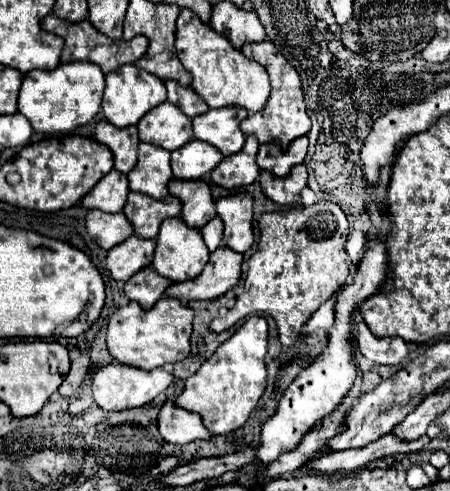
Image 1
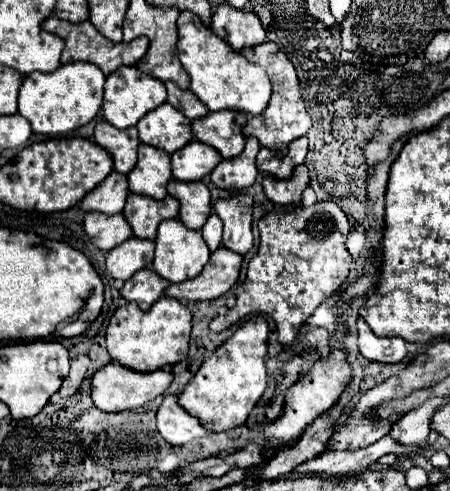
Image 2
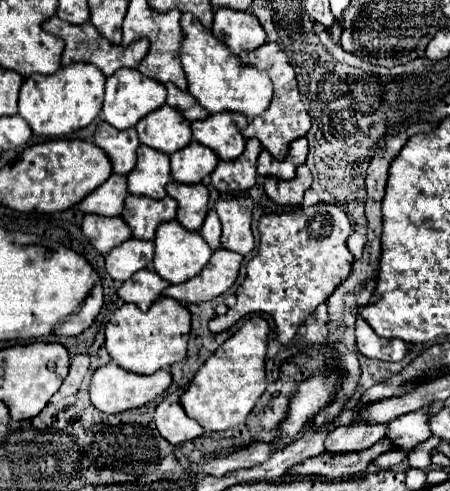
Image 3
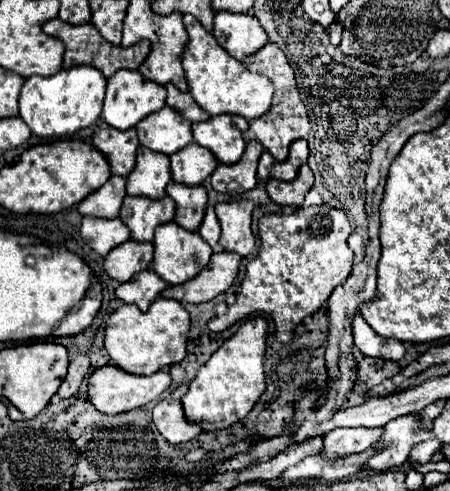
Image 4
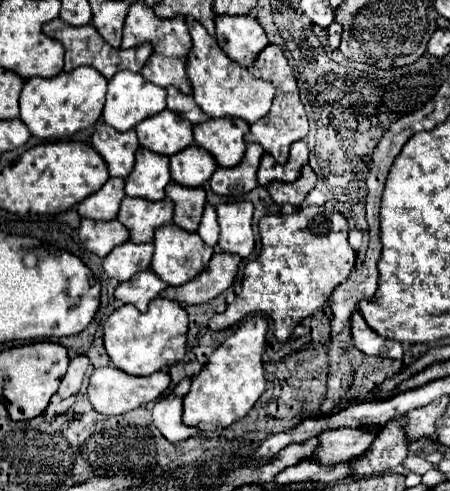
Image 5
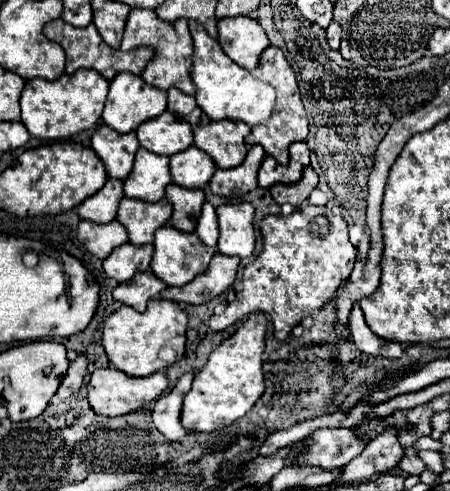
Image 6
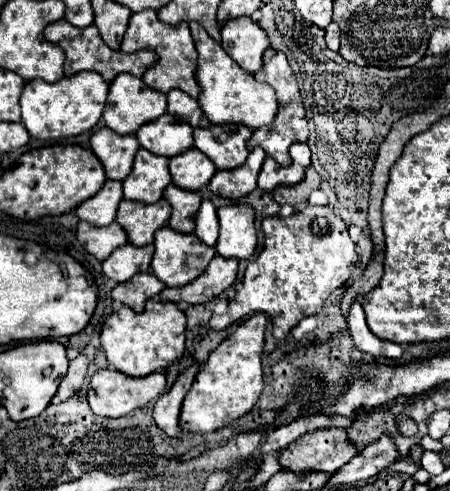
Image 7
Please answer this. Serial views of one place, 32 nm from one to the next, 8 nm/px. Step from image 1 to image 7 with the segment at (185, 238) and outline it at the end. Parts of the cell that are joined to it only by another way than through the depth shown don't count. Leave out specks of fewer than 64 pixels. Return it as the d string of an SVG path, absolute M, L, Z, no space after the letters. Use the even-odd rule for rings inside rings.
M170 226L160 228L154 238L156 238L154 240L156 252L154 252L150 268L166 286L172 286L172 288L174 286L184 286L184 284L192 282L194 278L198 278L206 270L210 260L216 256L216 250L206 246L196 234L182 234L182 232L176 232Z

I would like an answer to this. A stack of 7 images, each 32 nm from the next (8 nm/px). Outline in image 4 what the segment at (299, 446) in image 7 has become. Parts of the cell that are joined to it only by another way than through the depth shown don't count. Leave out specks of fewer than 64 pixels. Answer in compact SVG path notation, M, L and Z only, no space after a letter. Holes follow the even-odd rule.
M336 428L324 436L322 456L338 460L356 452L364 452L374 446L384 428Z

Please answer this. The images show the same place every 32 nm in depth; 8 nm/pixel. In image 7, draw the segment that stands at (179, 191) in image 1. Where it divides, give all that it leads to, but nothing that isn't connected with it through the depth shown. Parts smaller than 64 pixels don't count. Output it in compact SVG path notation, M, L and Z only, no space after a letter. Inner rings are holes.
M170 184L164 192L164 198L172 206L172 216L170 216L170 226L178 232L192 232L194 222L196 222L196 212L202 202L200 192L184 192Z

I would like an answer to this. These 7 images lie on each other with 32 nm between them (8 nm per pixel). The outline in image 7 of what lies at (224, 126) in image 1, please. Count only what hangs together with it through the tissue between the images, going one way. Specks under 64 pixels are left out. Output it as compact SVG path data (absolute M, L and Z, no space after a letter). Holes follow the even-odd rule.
M210 124L208 128L196 128L194 130L194 146L202 150L218 170L232 170L244 164L248 156L248 138L252 136L250 128L240 128L240 124L226 124L226 128L220 128L220 124Z

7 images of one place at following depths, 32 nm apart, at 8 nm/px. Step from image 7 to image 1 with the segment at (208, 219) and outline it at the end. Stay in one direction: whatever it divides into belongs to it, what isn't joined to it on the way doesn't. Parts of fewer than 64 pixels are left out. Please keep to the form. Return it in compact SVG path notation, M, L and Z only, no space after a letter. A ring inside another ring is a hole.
M216 216L216 218L212 218L212 220L210 220L210 222L208 222L200 232L202 232L202 238L204 238L208 250L214 252L214 250L220 246L220 242L222 242L224 224L222 224L222 220Z

